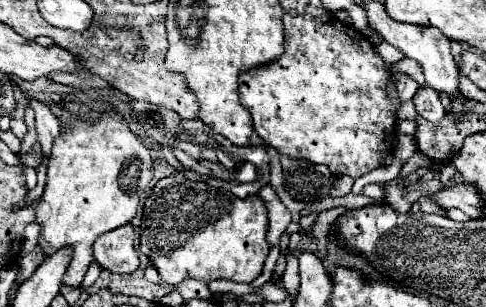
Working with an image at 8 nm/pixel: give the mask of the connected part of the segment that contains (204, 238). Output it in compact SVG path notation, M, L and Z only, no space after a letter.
M181 173L161 179L145 201L143 225L141 225L141 251L151 259L161 279L169 285L179 285L183 279L199 279L209 283L213 279L229 279L235 283L251 283L263 269L263 261L269 253L265 239L267 233L267 209L265 203L253 195L239 199L229 191L213 189L199 181L189 181Z

